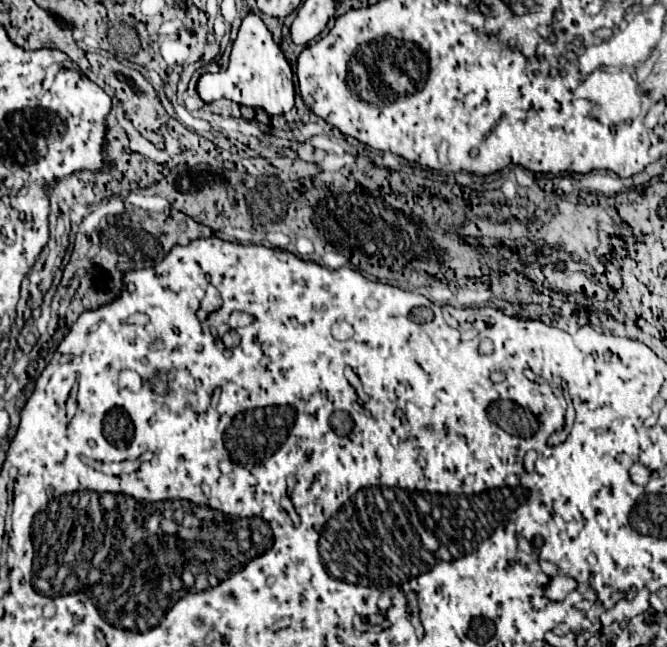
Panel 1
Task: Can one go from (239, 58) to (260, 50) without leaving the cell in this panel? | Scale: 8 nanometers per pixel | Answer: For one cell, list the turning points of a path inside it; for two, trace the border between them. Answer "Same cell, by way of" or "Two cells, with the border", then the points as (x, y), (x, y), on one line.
Same cell, by way of (249, 54)

